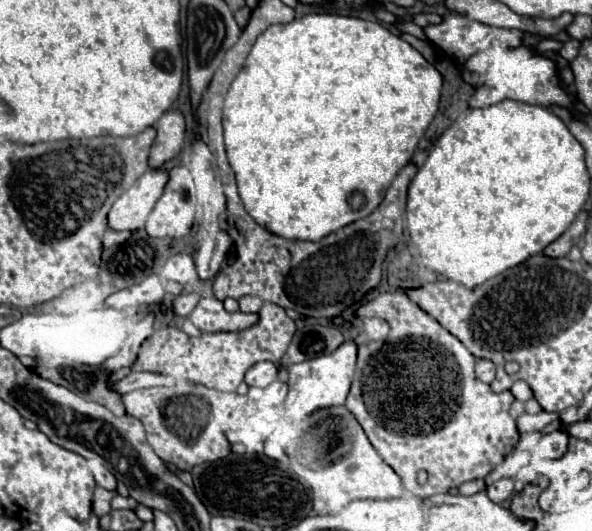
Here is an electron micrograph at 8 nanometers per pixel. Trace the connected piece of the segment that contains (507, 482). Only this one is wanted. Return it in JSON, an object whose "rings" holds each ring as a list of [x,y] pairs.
{"rings":[[[500,479],[500,481],[496,481],[494,485],[490,485],[490,487],[486,489],[486,493],[488,493],[488,497],[490,497],[494,503],[504,503],[504,501],[510,499],[512,493],[514,493],[514,481],[512,481],[512,479]]]}

